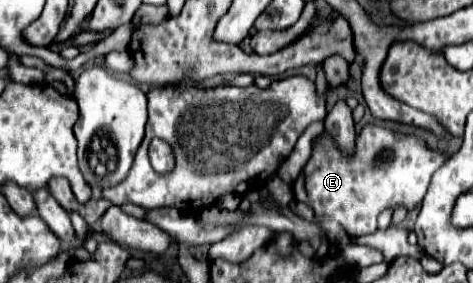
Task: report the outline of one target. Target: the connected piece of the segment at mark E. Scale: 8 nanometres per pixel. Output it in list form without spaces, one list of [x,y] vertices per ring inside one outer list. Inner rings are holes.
[[[368,124],[358,134],[356,152],[354,152],[354,158],[350,158],[350,162],[342,162],[342,158],[338,158],[338,154],[334,154],[334,150],[312,150],[308,164],[302,168],[300,176],[294,182],[294,196],[296,196],[296,200],[312,206],[318,216],[322,216],[324,212],[332,212],[352,236],[364,236],[364,234],[372,234],[376,230],[376,218],[384,208],[388,208],[388,206],[394,208],[396,204],[406,204],[410,210],[416,204],[420,204],[426,194],[432,174],[446,160],[448,160],[446,154],[426,148],[426,144],[420,138],[394,134],[382,126]]]

